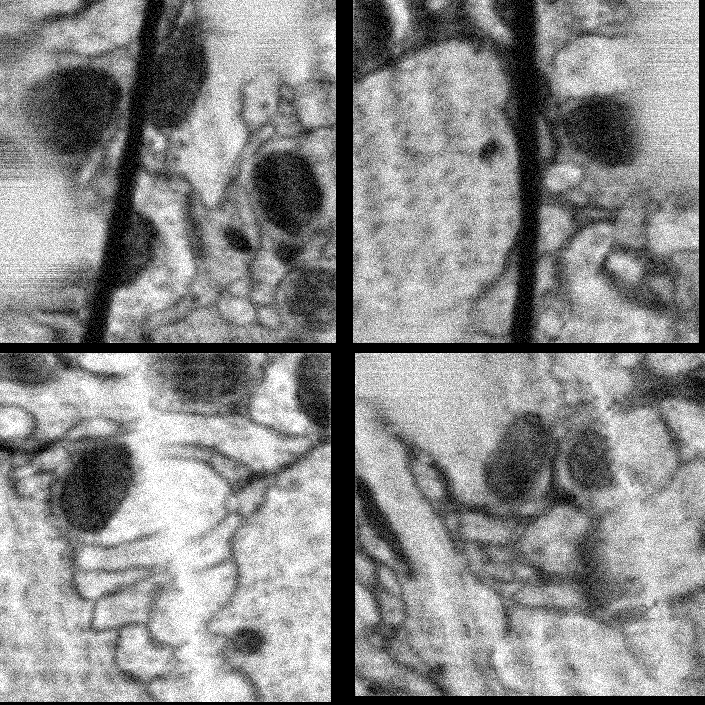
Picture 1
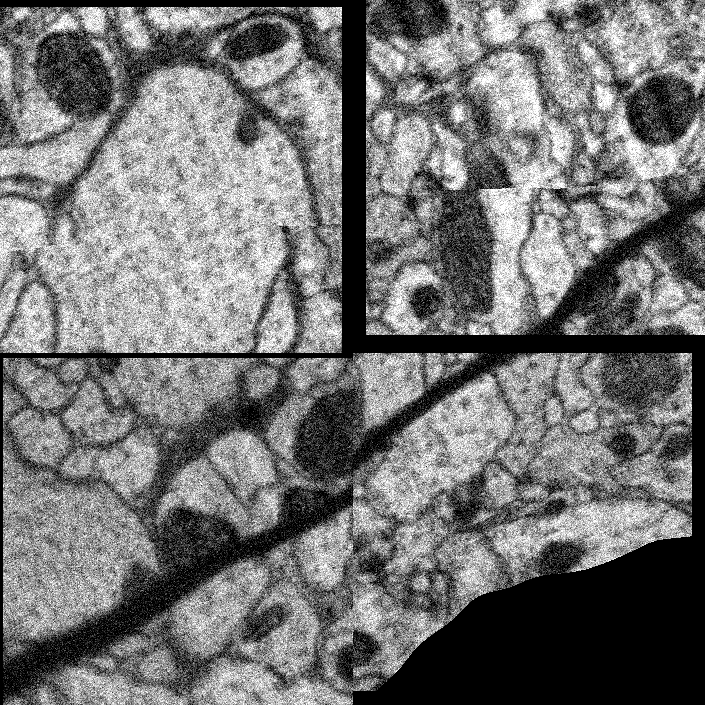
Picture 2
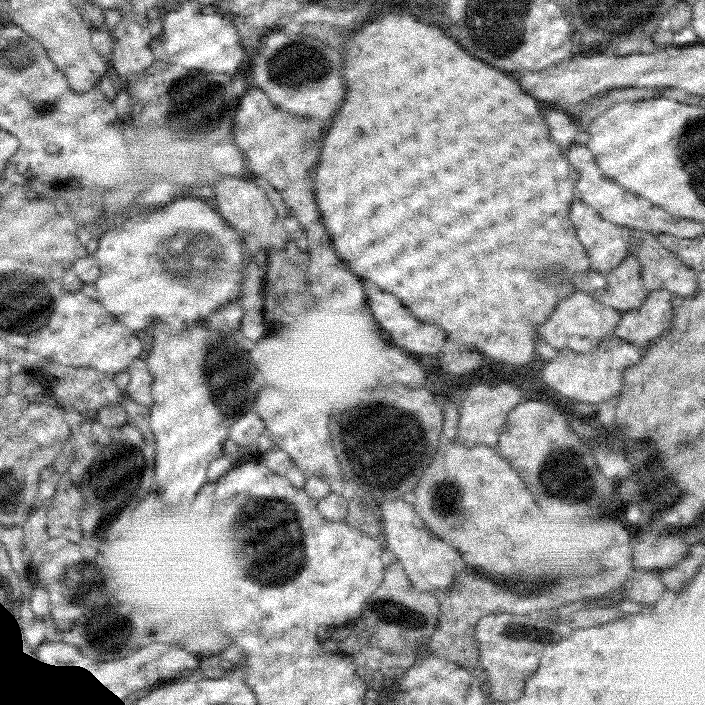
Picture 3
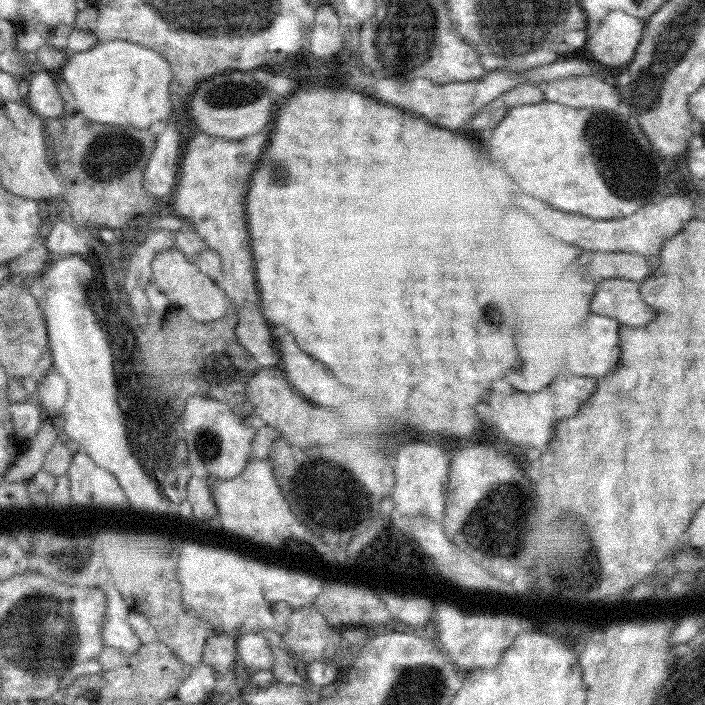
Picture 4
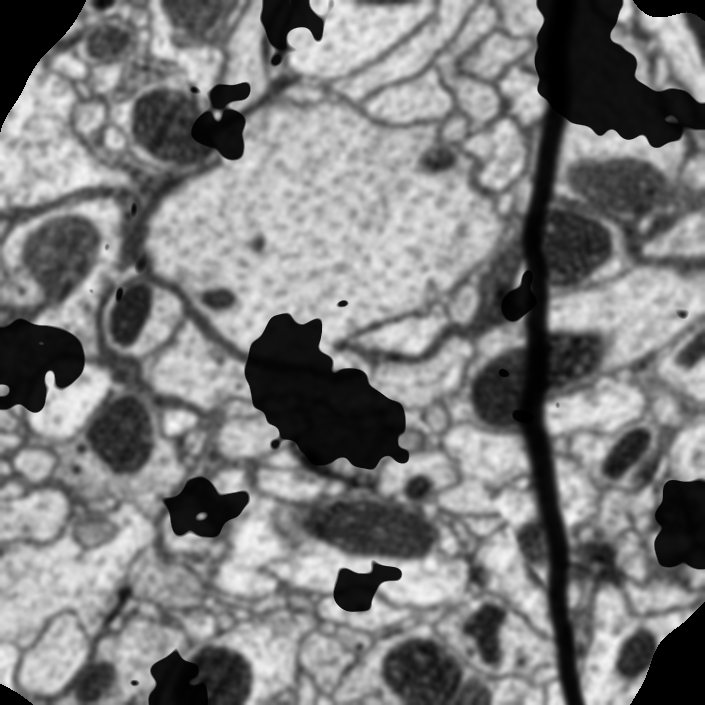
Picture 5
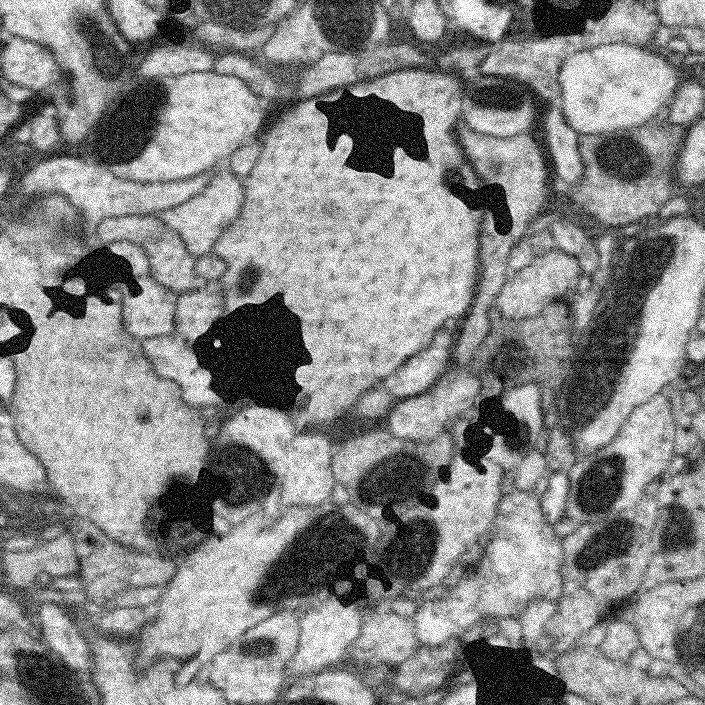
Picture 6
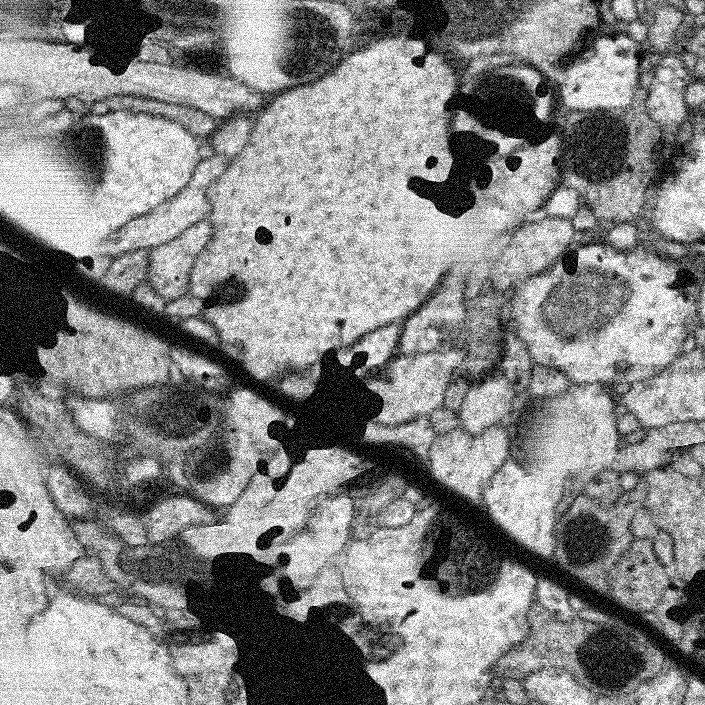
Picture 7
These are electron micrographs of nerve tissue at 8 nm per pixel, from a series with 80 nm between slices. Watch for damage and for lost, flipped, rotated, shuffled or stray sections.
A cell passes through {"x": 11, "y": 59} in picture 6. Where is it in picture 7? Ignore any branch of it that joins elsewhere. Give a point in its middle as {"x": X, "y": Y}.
{"x": 0, "y": 96}

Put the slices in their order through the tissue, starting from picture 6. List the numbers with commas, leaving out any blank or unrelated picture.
6, 4, 2, 5, 1, 3, 7

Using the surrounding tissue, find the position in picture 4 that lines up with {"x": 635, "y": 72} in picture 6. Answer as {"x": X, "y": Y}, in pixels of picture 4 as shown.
{"x": 100, "y": 69}

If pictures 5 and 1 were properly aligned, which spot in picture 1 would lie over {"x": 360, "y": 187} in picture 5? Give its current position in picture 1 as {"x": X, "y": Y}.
{"x": 303, "y": 598}

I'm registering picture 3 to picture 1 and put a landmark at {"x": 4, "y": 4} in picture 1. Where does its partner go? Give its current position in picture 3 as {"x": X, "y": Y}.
{"x": 455, "y": 347}

